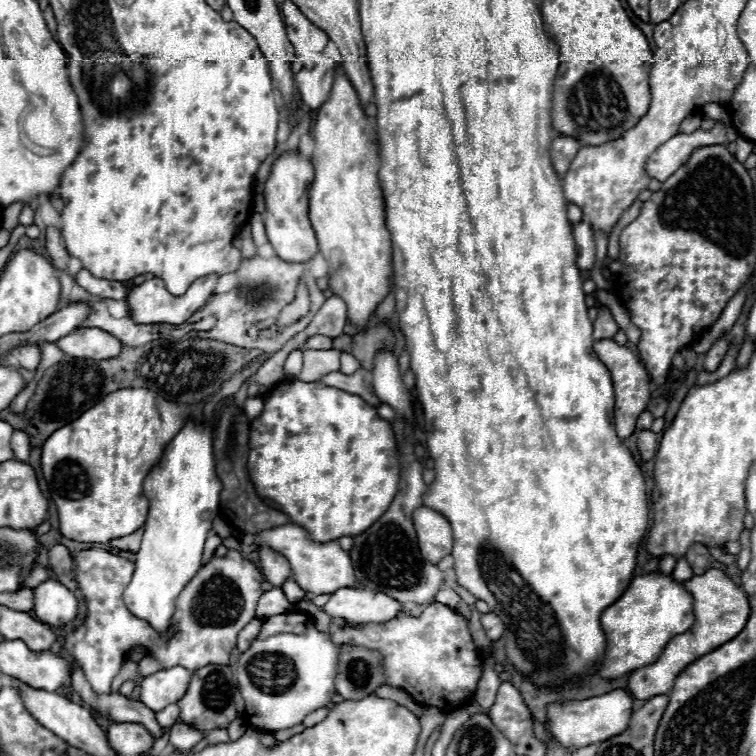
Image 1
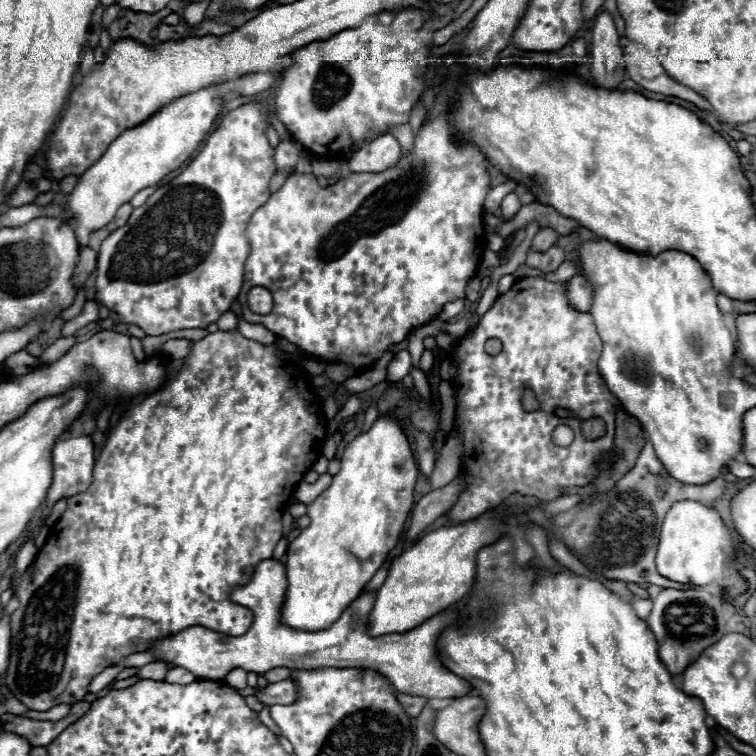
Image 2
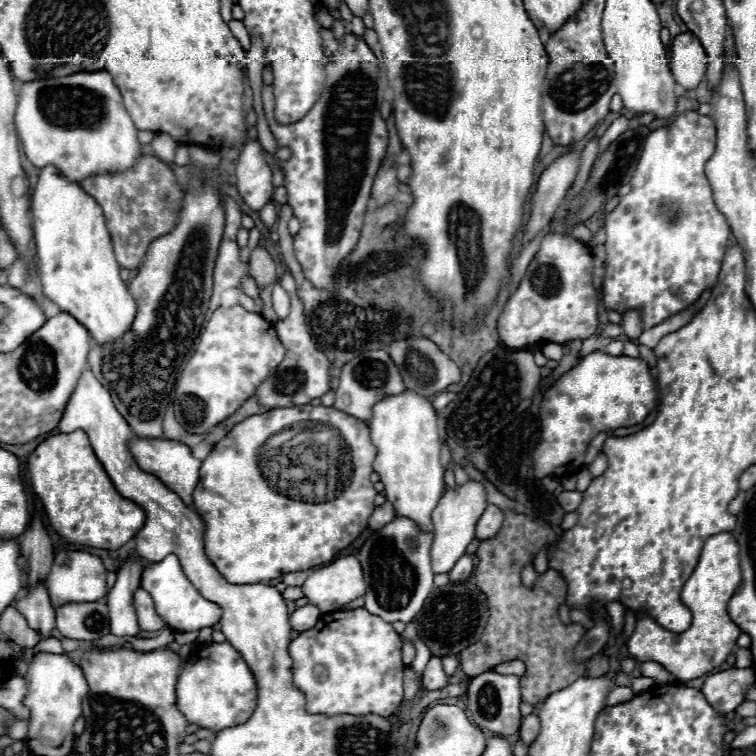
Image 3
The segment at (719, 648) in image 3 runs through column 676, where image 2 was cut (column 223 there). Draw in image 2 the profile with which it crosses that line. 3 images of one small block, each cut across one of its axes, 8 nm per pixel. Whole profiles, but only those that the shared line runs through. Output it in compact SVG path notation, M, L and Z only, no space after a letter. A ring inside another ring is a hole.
M274 558L262 560L256 564L254 574L248 584L236 586L230 592L230 600L248 608L254 616L252 626L242 636L228 636L222 632L214 632L204 626L190 626L178 634L156 640L150 652L158 662L166 662L168 666L180 666L190 670L200 680L222 680L230 670L244 668L246 672L264 674L272 668L294 668L294 670L314 670L314 668L372 668L378 670L396 692L412 692L412 696L428 696L428 698L460 698L470 696L472 686L452 674L438 658L436 642L442 630L450 624L460 622L460 610L446 608L436 616L428 618L414 630L402 634L386 634L386 636L370 636L368 634L368 616L372 612L376 590L362 592L342 614L340 618L328 626L326 630L306 632L290 628L282 622L282 606L286 600L288 578L286 564Z

